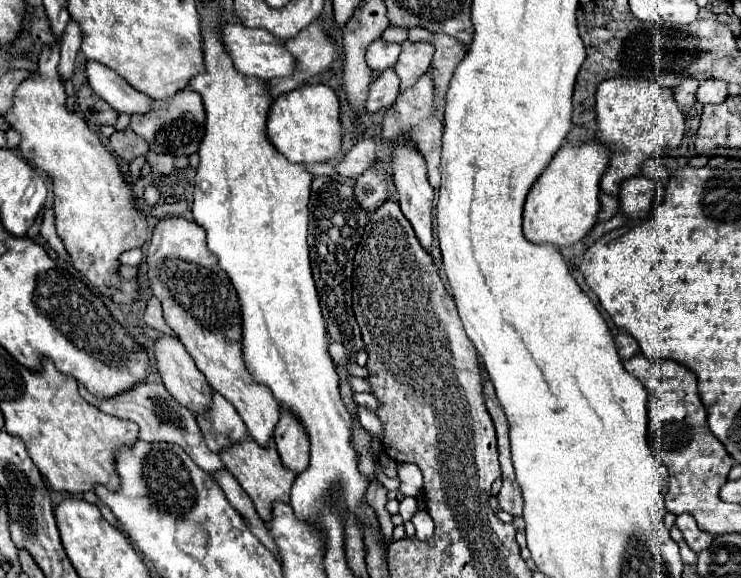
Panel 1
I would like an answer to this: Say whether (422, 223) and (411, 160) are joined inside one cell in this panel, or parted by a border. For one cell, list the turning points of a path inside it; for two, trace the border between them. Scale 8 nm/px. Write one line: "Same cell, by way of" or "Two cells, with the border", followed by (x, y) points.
Same cell, by way of (425, 222), (407, 175)

